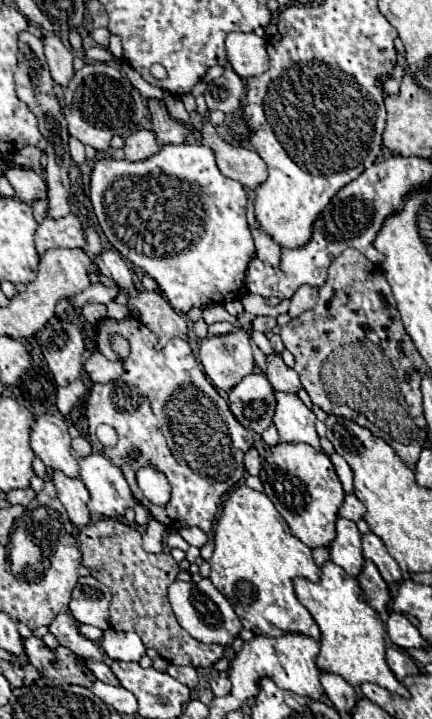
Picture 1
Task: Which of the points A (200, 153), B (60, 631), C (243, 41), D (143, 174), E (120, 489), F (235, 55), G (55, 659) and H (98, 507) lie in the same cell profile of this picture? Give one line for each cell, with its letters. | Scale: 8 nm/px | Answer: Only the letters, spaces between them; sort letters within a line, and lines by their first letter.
A D
B
C F
E H
G

